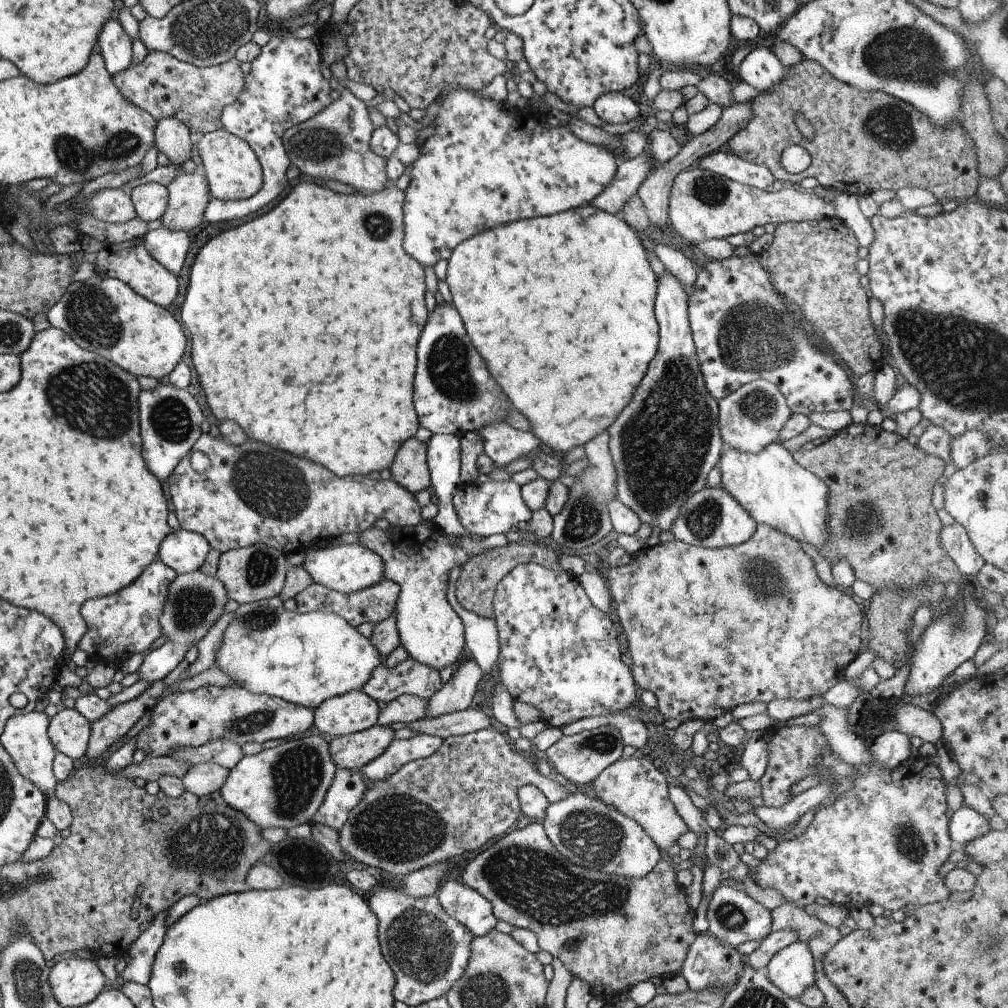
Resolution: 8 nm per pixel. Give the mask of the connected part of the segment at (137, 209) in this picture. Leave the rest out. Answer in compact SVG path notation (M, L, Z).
M146 182L128 192L136 219L148 223L163 216L168 202L166 186Z

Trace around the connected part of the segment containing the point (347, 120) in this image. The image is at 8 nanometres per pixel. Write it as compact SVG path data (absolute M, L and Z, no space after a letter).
M332 74L328 83L333 97L331 104L327 104L321 112L307 121L291 126L281 136L290 165L311 178L334 180L349 185L355 193L373 194L386 189L386 159L377 156L369 146L374 127L367 116L365 103L357 100Z

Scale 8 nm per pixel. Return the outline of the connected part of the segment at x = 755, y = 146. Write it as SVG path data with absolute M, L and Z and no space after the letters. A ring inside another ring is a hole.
M804 58L800 62L797 62L797 64L793 64L791 68L787 68L776 86L777 87L773 88L772 91L768 91L765 94L760 92L758 96L747 100L747 102L749 102L749 108L751 108L751 112L749 112L749 114L751 114L751 118L749 118L749 122L747 122L741 130L737 130L737 132L735 132L733 136L727 140L724 147L725 150L729 151L734 156L737 156L737 158L741 158L743 161L756 165L765 165L775 180L777 179L783 182L789 181L790 183L797 185L797 183L803 180L803 178L811 177L814 178L818 182L819 186L823 187L823 189L834 190L838 194L851 193L859 194L861 196L877 192L878 189L896 191L902 187L915 187L930 192L937 200L937 203L950 200L965 202L967 198L971 197L975 193L975 188L977 188L977 178L979 178L979 175L976 172L975 146L973 146L973 140L967 136L967 132L962 130L960 122L953 122L953 124L949 124L949 130L945 130L945 128L933 128L933 124L929 124L929 120L925 120L925 116L921 116L921 112L915 112L915 108L913 108L913 106L909 106L909 104L905 104L901 102L901 100L897 100L897 98L893 98L889 96L889 94L885 94L885 92L861 92L859 90L855 90L853 86L849 87L839 82L839 80L833 79L833 76L830 76L829 72L826 72L817 62ZM795 113L801 114L803 118L808 120L812 126L813 136L811 140L801 136L798 132L794 123ZM787 144L796 144L797 146L803 148L803 150L805 150L810 157L810 164L807 168L805 168L805 170L803 170L803 172L798 174L787 174L787 172L784 172L783 168L781 168L779 156L786 148Z

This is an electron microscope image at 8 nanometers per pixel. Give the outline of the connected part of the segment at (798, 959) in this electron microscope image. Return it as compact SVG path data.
M797 941L773 954L763 971L770 984L791 999L799 998L809 986L815 987L811 952Z

